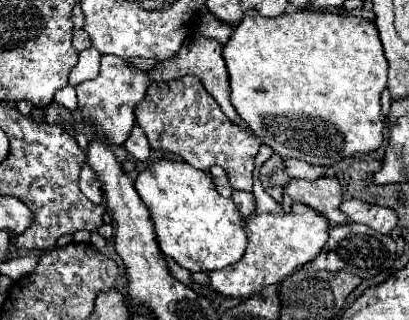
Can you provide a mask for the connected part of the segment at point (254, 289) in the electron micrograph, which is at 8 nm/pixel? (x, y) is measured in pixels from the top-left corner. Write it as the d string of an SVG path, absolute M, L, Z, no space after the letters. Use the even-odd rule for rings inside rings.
M262 144L255 157L253 194L255 194L259 206L257 206L255 214L251 214L245 220L245 232L249 236L249 246L247 246L243 258L223 270L209 272L209 288L217 290L223 296L233 296L233 298L259 296L263 292L263 288L267 288L269 284L281 282L283 278L293 274L299 266L303 266L305 262L311 262L327 242L327 232L329 232L327 218L313 214L313 210L303 204L295 204L291 214L285 214L281 204L275 202L263 190L259 180L259 168L272 154L273 150Z

